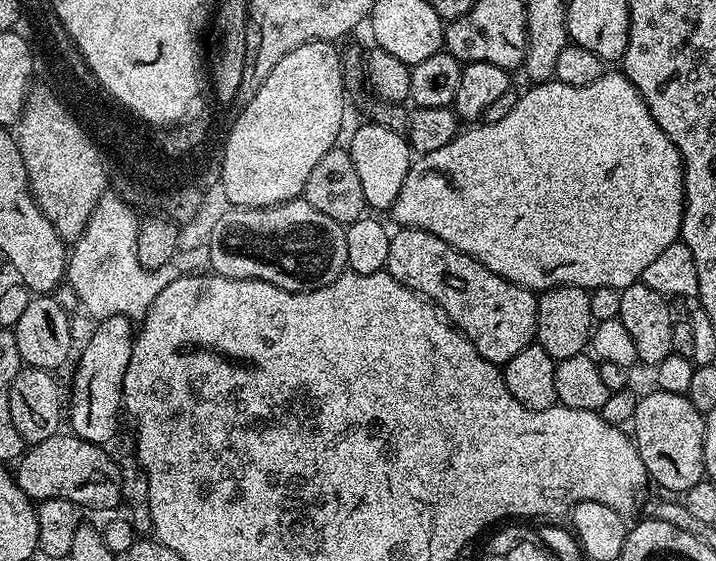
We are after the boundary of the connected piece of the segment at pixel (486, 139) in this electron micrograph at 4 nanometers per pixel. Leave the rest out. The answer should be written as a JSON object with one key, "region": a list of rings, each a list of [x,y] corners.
{"region":[[[605,71],[598,82],[590,82],[590,86],[566,86],[561,80],[553,78],[537,83],[525,96],[521,95],[514,110],[510,110],[506,118],[501,118],[499,122],[465,127],[446,146],[413,159],[406,174],[406,182],[402,182],[402,190],[398,190],[398,198],[392,203],[390,215],[397,220],[397,225],[426,230],[459,252],[473,256],[494,274],[523,288],[530,288],[536,294],[545,292],[547,288],[562,286],[585,290],[600,287],[619,290],[637,283],[643,277],[646,266],[650,266],[650,262],[654,262],[654,258],[658,258],[666,246],[681,239],[680,227],[684,221],[684,159],[680,157],[674,142],[666,138],[662,126],[654,122],[639,90],[629,82],[623,71]]]}

